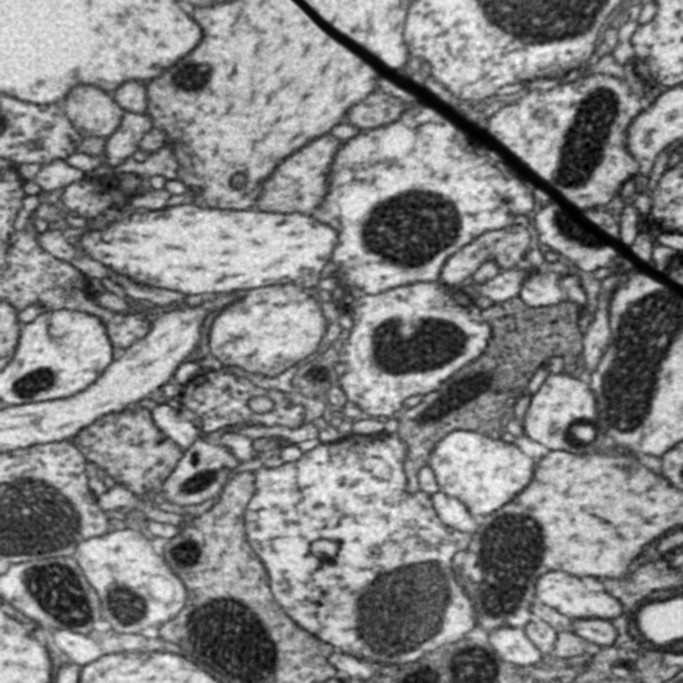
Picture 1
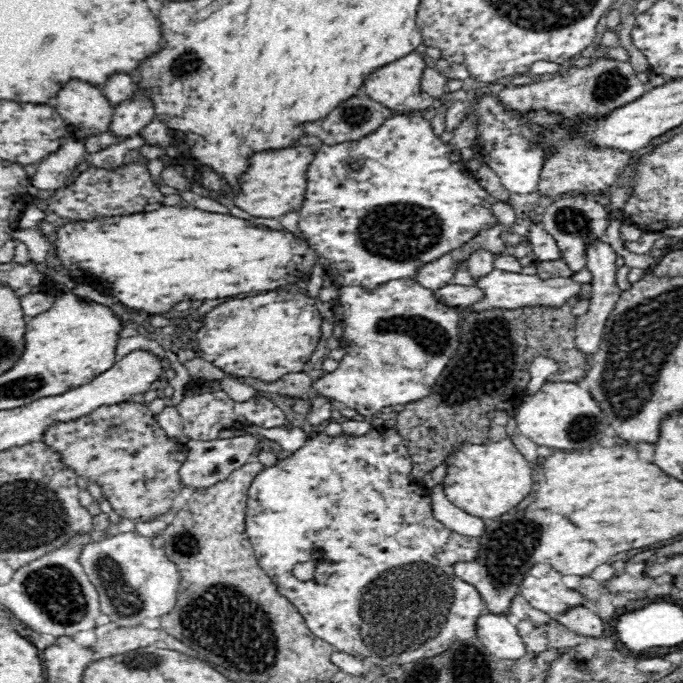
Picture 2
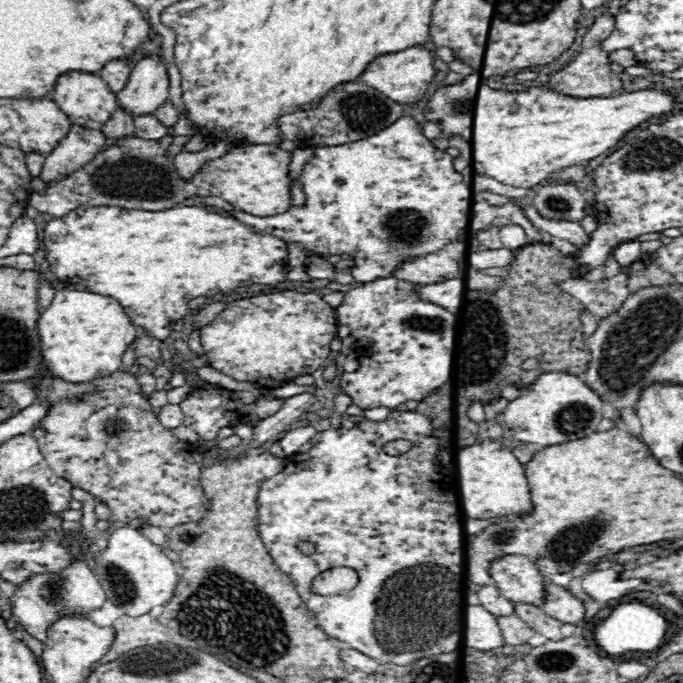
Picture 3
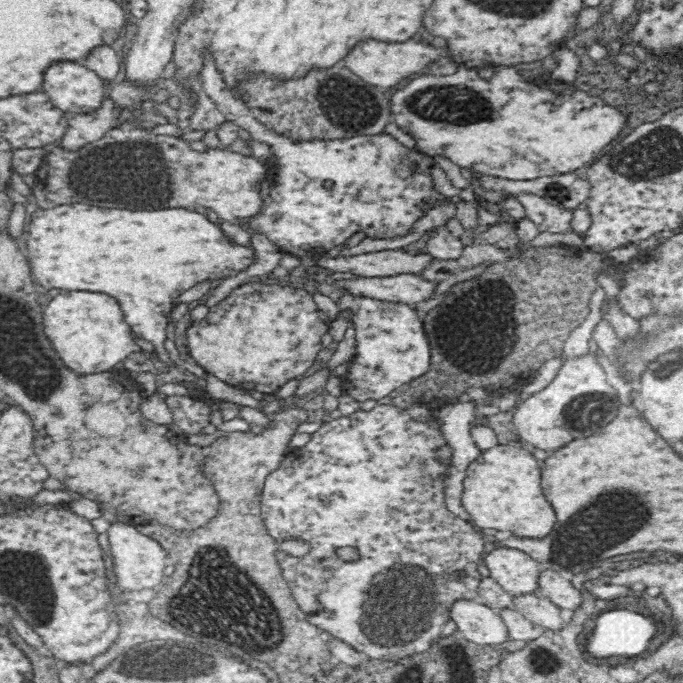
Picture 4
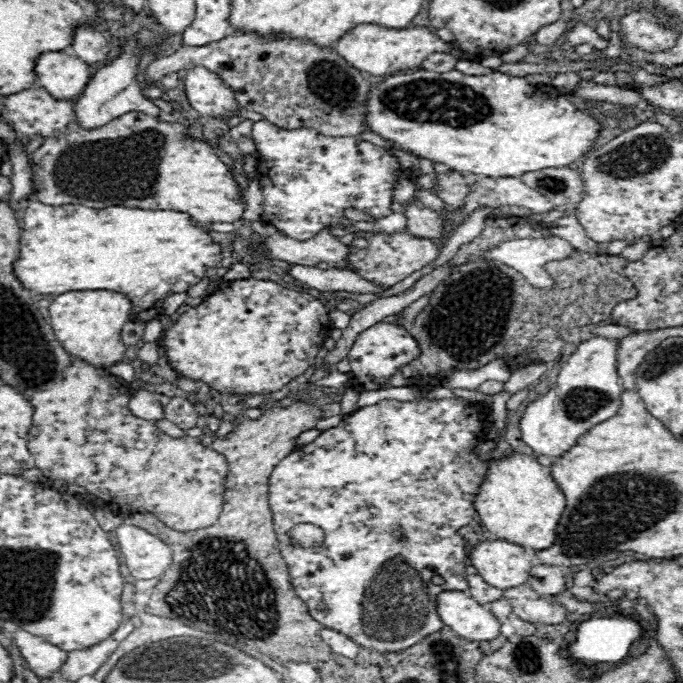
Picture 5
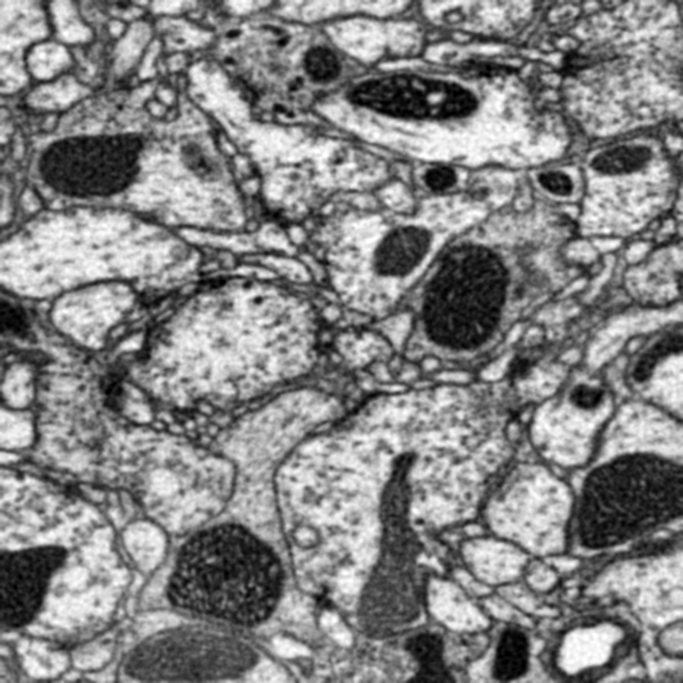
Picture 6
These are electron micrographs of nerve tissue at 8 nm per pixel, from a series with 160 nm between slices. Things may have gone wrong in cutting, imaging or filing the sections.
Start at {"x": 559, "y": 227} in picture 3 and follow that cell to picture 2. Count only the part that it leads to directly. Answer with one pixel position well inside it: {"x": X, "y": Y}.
{"x": 601, "y": 260}

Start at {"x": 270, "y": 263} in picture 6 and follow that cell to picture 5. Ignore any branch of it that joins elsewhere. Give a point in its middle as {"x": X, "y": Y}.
{"x": 334, "y": 279}

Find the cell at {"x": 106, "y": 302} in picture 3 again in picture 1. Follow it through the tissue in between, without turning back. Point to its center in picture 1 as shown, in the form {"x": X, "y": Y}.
{"x": 60, "y": 353}

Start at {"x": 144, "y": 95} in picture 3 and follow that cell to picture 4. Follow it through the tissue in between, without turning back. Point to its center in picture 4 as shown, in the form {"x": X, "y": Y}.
{"x": 169, "y": 1}

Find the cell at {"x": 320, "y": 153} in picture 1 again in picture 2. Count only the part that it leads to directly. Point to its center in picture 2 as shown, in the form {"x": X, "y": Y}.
{"x": 276, "y": 183}

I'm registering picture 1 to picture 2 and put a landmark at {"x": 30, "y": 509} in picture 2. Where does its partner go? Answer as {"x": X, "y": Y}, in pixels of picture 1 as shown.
{"x": 32, "y": 507}

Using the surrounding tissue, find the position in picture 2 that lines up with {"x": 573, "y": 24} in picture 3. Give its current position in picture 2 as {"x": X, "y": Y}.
{"x": 588, "y": 25}

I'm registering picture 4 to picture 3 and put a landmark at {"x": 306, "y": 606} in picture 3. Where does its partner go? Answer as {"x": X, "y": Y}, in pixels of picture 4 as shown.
{"x": 297, "y": 605}

